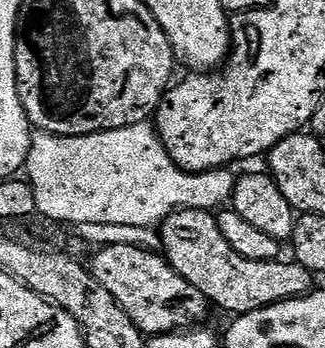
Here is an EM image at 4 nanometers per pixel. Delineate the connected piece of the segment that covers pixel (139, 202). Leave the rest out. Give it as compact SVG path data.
M147 121L137 123L133 127L114 129L113 131L105 131L104 133L94 133L93 135L85 135L84 137L58 137L52 133L36 132L31 139L31 150L27 156L27 164L25 166L25 177L33 187L38 216L40 218L42 216L48 217L51 221L64 221L68 227L84 225L85 223L117 223L125 227L155 227L166 221L169 215L173 215L179 209L218 210L230 202L231 195L235 191L237 177L236 174L233 175L231 172L232 170L230 168L224 167L221 169L211 169L208 173L187 173L181 167L177 167L177 163L173 163L169 151L165 151L165 147L161 143L159 133L155 129L154 124Z

